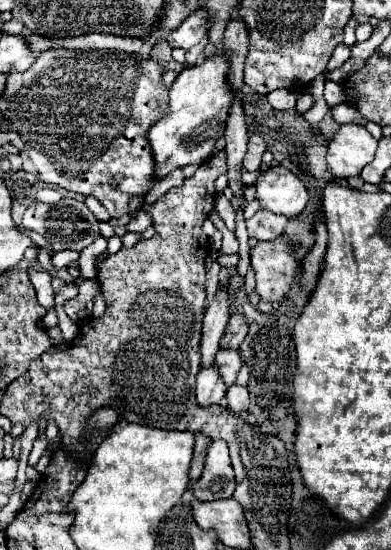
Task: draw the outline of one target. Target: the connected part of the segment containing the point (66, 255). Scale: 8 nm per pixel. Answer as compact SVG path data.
M63 250L51 255L52 262L56 269L65 268L70 262L77 261L80 253L73 250Z

